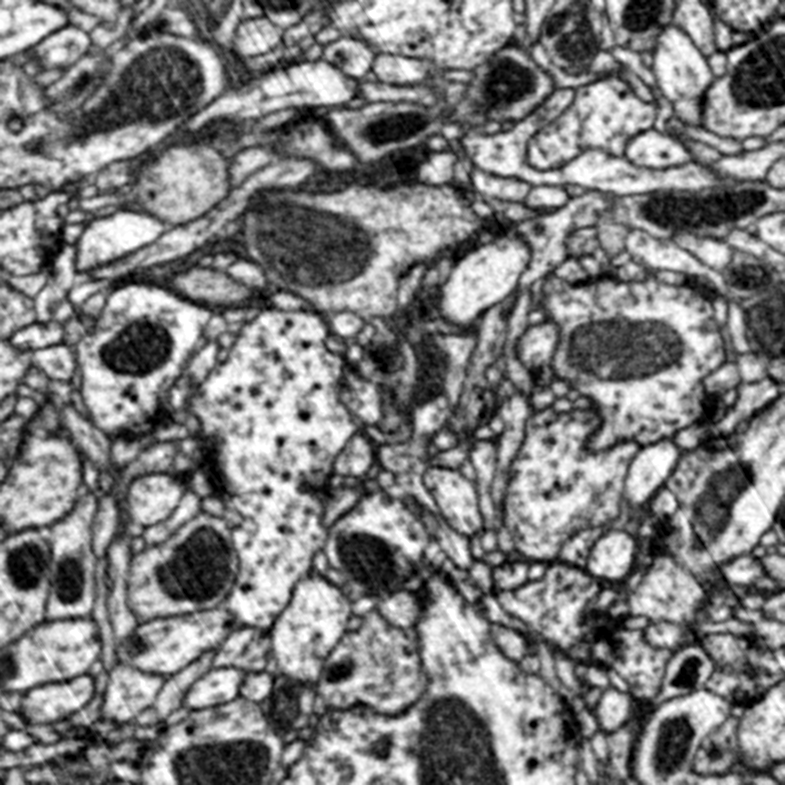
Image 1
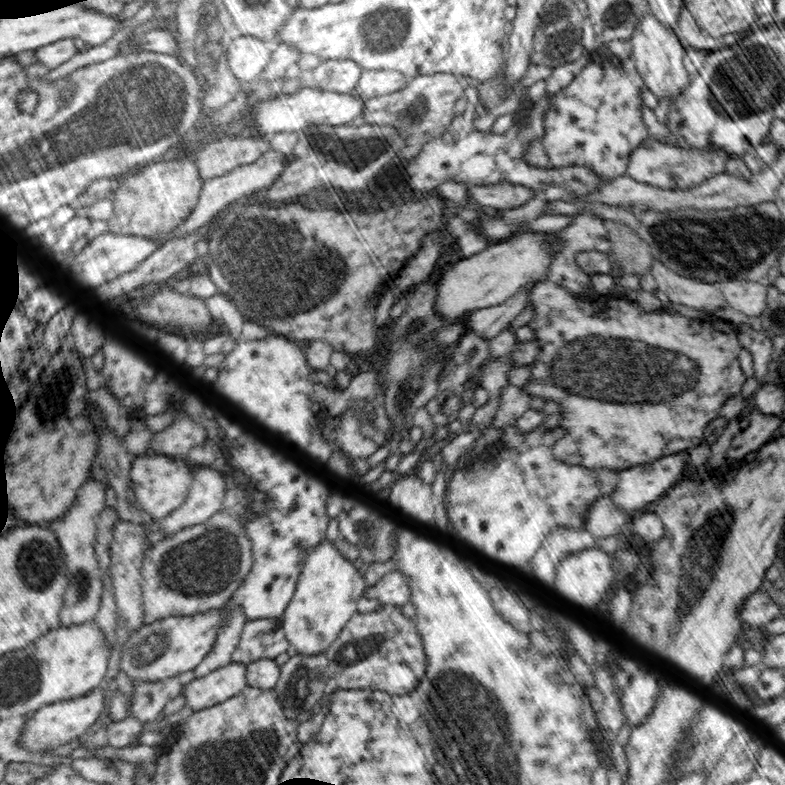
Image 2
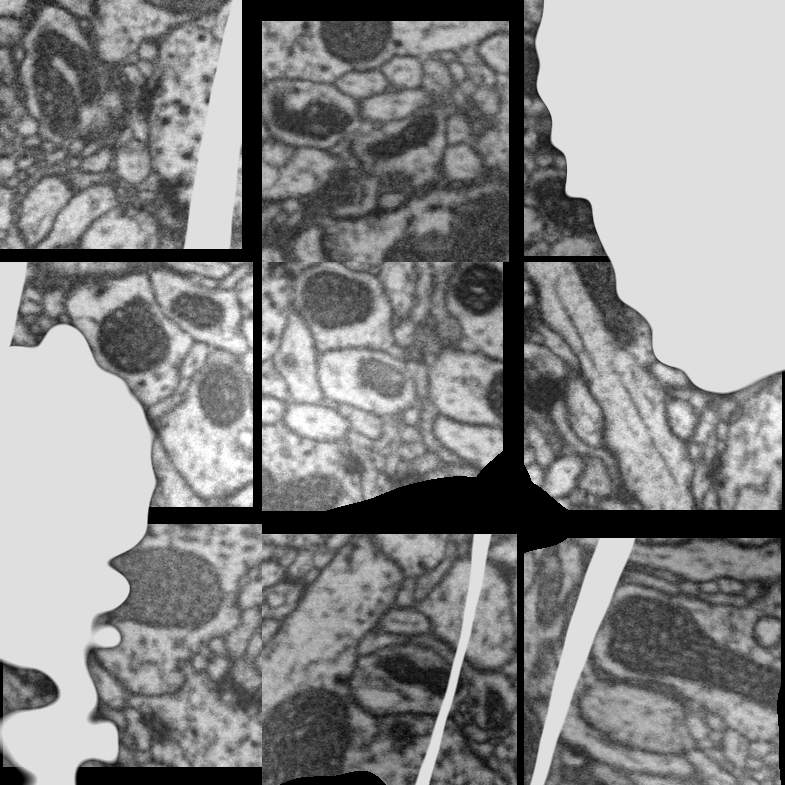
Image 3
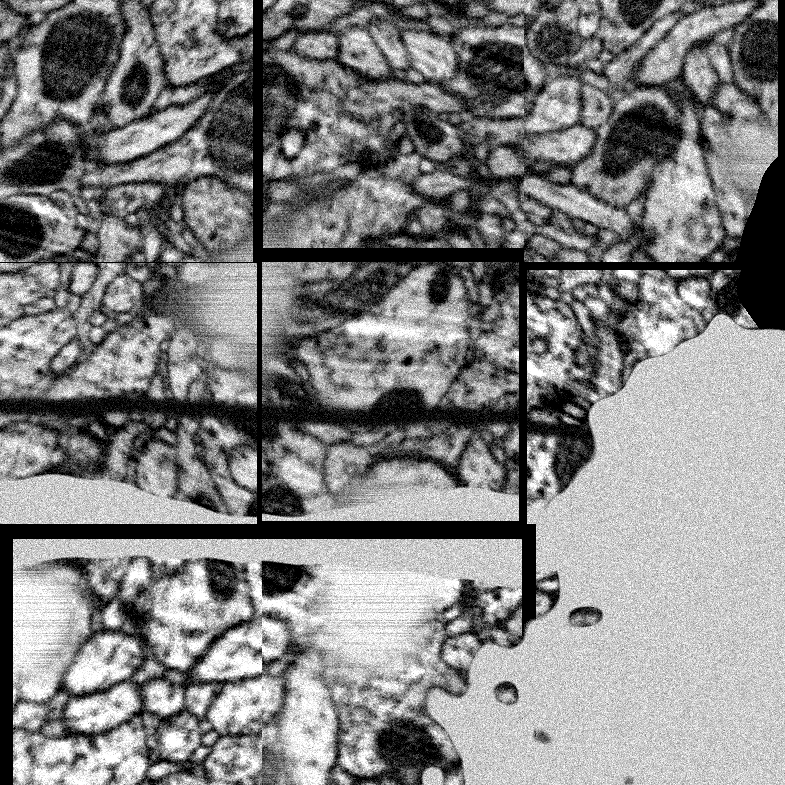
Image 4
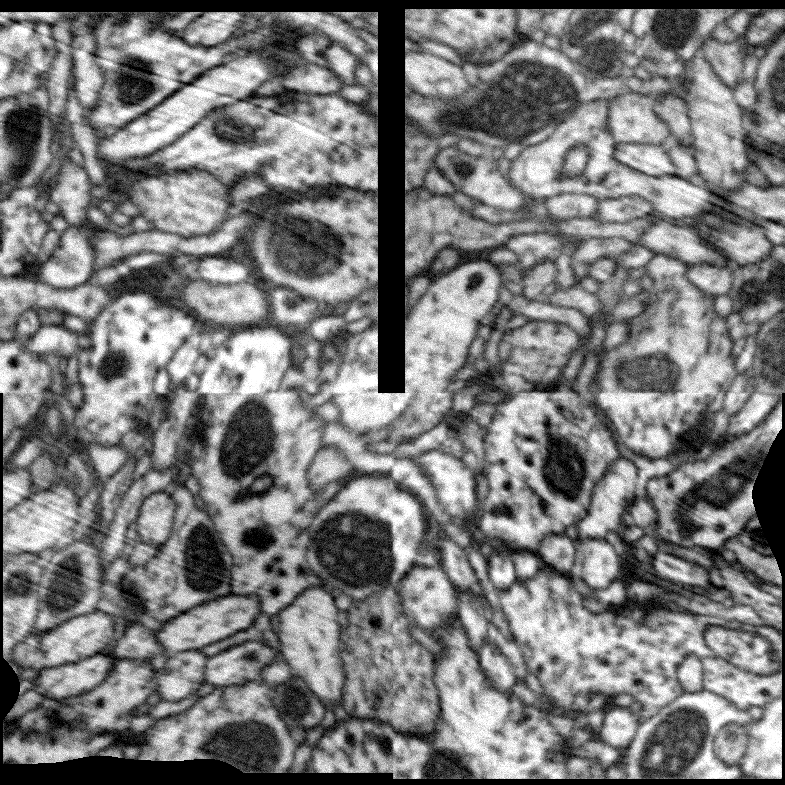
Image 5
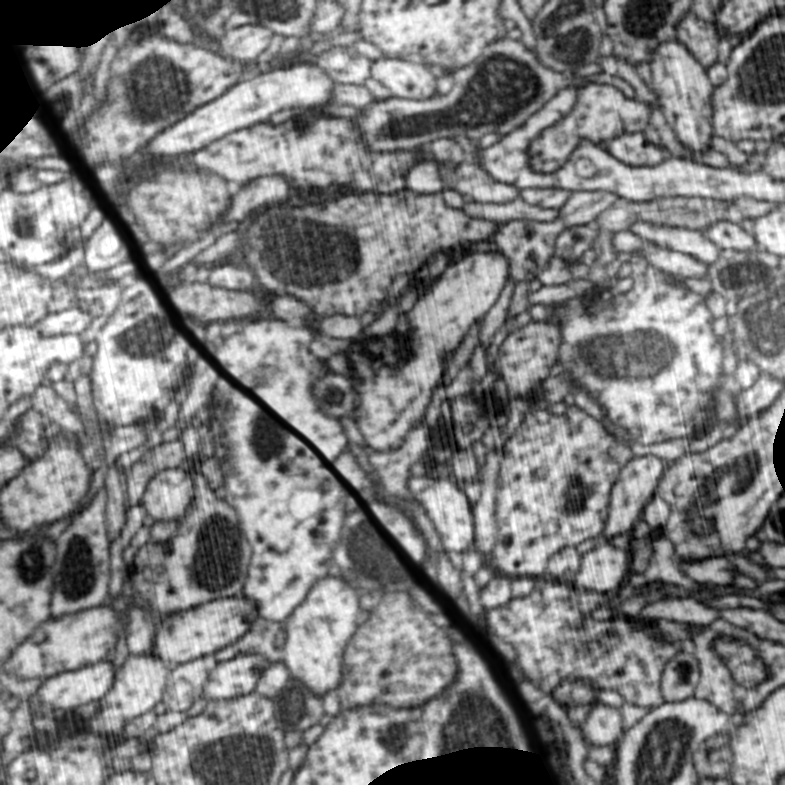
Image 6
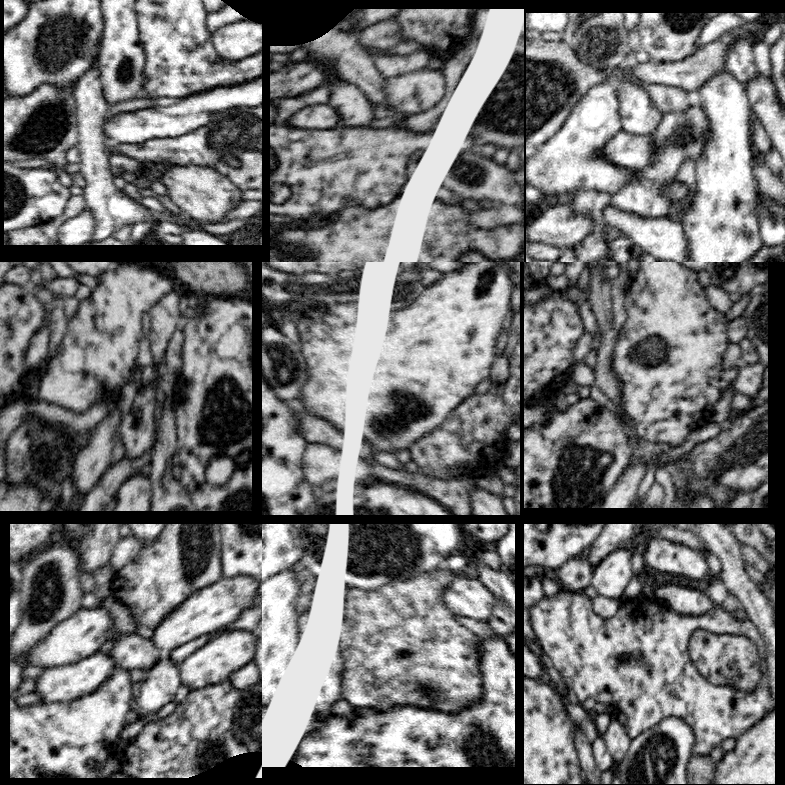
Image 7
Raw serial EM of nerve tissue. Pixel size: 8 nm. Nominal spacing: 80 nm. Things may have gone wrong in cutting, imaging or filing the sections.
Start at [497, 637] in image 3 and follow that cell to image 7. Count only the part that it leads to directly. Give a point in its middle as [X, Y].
[267, 642]

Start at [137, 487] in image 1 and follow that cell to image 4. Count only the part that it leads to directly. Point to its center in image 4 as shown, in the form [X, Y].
[157, 472]

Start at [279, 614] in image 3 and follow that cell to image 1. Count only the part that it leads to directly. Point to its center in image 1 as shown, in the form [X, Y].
[555, 606]

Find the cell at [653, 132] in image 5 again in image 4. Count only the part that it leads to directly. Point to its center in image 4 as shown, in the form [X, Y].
[596, 107]

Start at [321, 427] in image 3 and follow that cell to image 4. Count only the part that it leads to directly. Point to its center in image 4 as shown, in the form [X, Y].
[248, 708]

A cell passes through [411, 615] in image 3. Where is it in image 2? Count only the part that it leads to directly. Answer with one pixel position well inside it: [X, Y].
[394, 588]

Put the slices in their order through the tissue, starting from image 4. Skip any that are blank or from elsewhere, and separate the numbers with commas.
4, 7, 5, 6, 1, 2, 3

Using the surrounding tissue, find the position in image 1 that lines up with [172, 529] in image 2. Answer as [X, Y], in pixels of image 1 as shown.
[161, 533]

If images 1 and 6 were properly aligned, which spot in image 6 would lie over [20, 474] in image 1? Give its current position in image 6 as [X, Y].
[34, 463]

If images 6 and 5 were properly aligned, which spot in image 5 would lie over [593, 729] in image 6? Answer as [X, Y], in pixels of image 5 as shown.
[608, 726]

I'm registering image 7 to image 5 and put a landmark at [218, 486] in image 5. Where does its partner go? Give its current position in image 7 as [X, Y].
[199, 458]

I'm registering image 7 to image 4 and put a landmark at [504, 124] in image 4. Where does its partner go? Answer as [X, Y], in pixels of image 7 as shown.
[535, 150]

